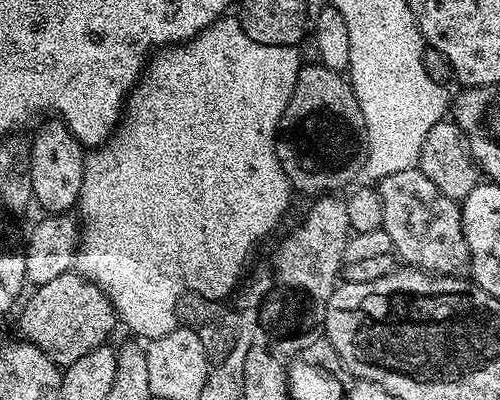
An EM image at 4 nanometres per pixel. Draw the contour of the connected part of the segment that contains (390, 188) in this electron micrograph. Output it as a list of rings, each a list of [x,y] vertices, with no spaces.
[[[416,167],[396,171],[396,175],[377,182],[376,190],[383,208],[381,228],[388,239],[392,239],[393,252],[399,258],[402,256],[407,266],[439,275],[458,275],[469,266],[470,252],[464,239],[461,204],[448,199],[428,175]]]

